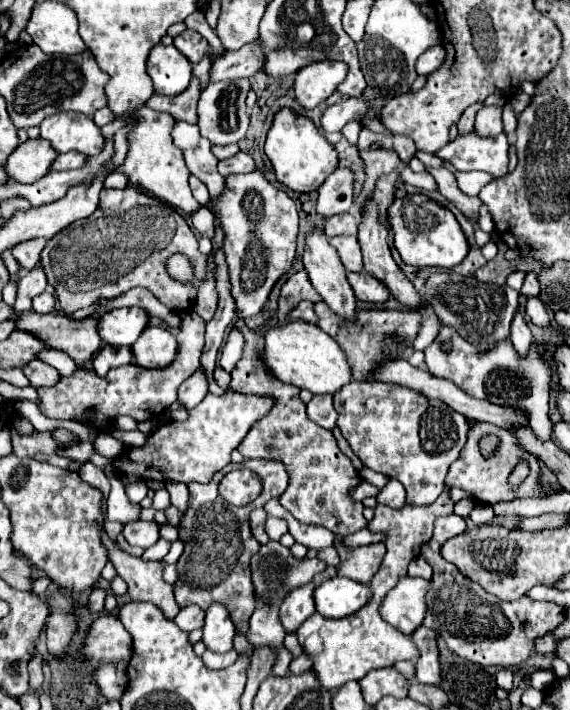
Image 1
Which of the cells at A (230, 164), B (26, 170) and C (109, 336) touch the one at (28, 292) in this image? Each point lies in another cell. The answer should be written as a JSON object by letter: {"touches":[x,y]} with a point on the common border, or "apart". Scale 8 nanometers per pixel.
{"A":"apart","B":"apart","C":"apart"}

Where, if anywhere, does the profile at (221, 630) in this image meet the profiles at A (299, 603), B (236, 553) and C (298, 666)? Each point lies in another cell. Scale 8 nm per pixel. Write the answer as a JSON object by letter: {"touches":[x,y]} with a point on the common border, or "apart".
{"A":"apart","B":{"touches":[228,610]},"C":"apart"}

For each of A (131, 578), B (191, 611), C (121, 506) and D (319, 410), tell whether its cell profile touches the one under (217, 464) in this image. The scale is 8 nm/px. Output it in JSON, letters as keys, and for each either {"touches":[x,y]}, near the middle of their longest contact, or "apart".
{"A":"apart","B":"apart","C":{"touches":[117,478]},"D":"apart"}

